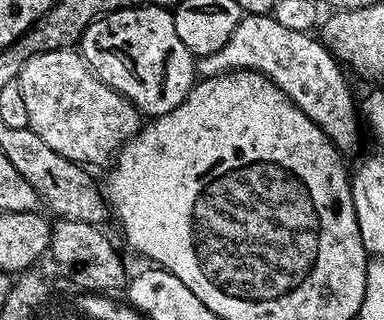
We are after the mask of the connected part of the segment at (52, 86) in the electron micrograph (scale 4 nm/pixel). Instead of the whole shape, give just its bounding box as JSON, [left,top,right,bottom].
[16,49,140,165]

